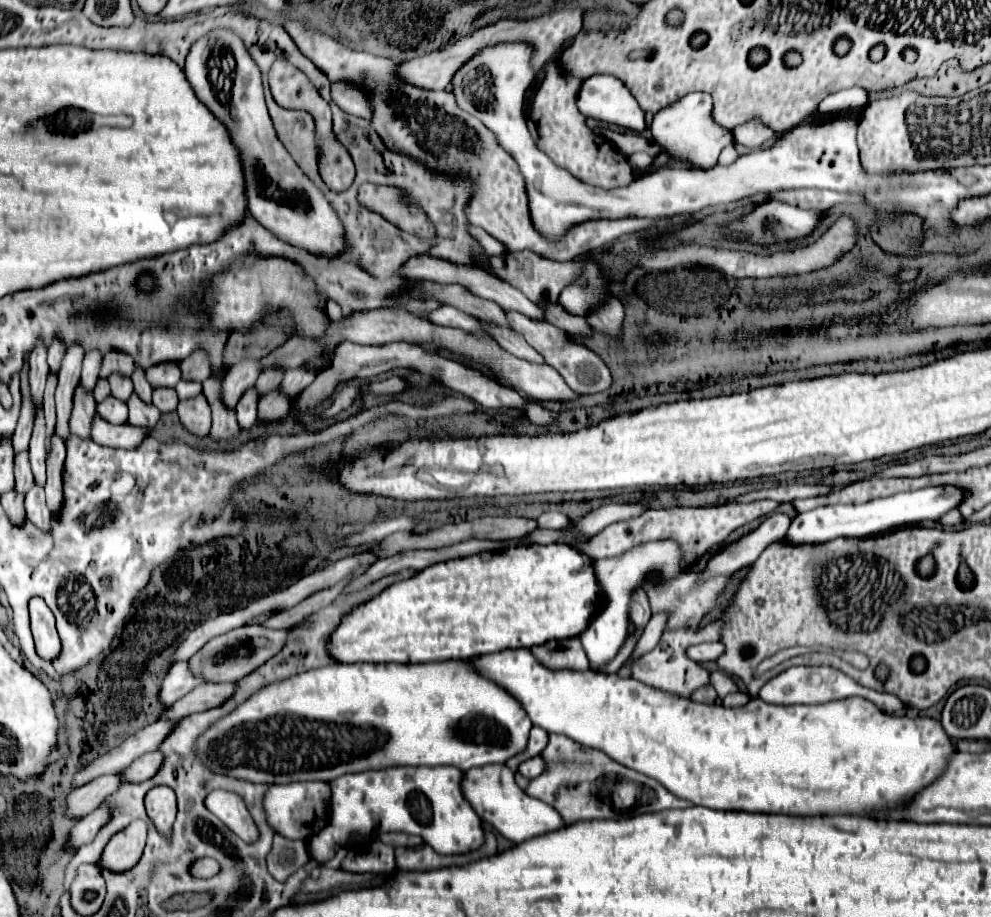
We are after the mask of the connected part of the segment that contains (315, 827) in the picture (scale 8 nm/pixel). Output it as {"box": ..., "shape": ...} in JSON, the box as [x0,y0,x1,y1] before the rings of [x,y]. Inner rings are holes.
{"box":[264,781,330,839],"shape":[[[294,781],[294,785],[272,785],[264,797],[264,813],[268,825],[286,839],[308,839],[318,833],[328,821],[330,807],[330,783],[324,781]]]}

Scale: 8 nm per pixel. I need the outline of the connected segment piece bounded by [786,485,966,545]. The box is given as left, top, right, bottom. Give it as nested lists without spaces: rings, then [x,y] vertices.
[[[938,485],[938,487],[926,487],[910,493],[890,495],[886,499],[874,499],[862,505],[826,505],[826,507],[818,507],[796,515],[786,533],[786,541],[794,545],[802,545],[802,543],[826,543],[838,537],[880,535],[880,533],[888,533],[892,529],[916,525],[922,521],[938,521],[948,511],[958,509],[958,505],[964,499],[966,499],[966,489],[954,487],[954,485],[942,485],[942,487]]]

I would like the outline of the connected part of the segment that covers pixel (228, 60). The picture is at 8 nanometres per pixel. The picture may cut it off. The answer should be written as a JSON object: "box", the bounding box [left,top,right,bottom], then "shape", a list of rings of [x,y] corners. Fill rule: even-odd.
{"box":[184,29,344,257],"shape":[[[228,29],[206,35],[190,49],[184,73],[198,99],[222,121],[230,141],[238,149],[248,211],[254,219],[292,245],[304,247],[312,253],[324,253],[328,257],[340,255],[344,251],[344,227],[320,189],[298,169],[276,137],[262,93],[260,71],[242,41]]]}

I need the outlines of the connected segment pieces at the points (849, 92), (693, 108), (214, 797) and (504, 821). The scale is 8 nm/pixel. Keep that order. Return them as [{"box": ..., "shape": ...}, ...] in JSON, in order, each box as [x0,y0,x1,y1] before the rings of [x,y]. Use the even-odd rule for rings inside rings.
[{"box":[818,87,868,113],"shape":[[[850,87],[824,97],[822,103],[818,105],[818,113],[850,113],[862,109],[866,101],[868,95],[862,87]]]},{"box":[650,92,732,169],"shape":[[[693,92],[680,101],[661,109],[654,116],[650,126],[653,141],[656,141],[662,152],[672,157],[682,157],[690,165],[698,165],[702,169],[714,167],[720,151],[732,143],[732,133],[722,129],[712,119],[712,97],[708,93]]]},{"box":[206,791,258,843],"shape":[[[212,791],[206,799],[206,805],[210,813],[214,813],[220,821],[224,821],[236,835],[247,843],[254,843],[258,839],[258,829],[250,817],[250,813],[244,807],[244,801],[240,795],[228,791]]]},{"box":[462,765,564,843],"shape":[[[486,765],[486,767],[466,771],[462,777],[462,793],[464,793],[464,799],[478,813],[478,817],[490,823],[494,829],[498,829],[512,843],[522,843],[536,835],[564,827],[564,821],[554,811],[554,807],[526,795],[516,785],[514,771],[506,765]]]}]

